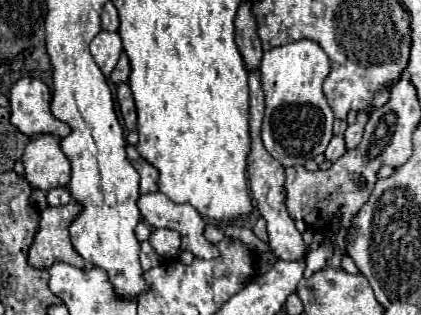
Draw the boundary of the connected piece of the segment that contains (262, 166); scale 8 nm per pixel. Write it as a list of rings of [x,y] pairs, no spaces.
[[[254,70],[250,72],[250,138],[252,138],[252,148],[248,156],[248,174],[250,174],[250,190],[256,200],[256,208],[262,214],[262,218],[268,222],[268,236],[270,236],[270,248],[280,260],[292,260],[292,258],[302,258],[306,254],[306,244],[302,240],[302,234],[296,230],[294,220],[290,218],[286,210],[286,196],[284,196],[284,166],[276,162],[264,148],[260,140],[260,128],[262,128],[262,118],[264,118],[264,94],[260,88],[260,74]]]

